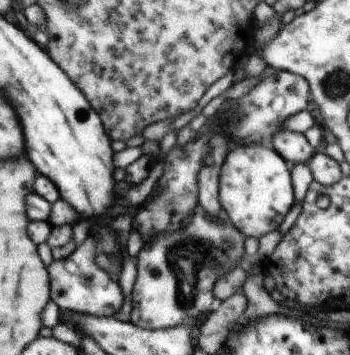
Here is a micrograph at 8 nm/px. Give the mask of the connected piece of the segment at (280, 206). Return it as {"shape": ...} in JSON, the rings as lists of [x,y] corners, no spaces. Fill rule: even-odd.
{"shape":[[[258,145],[234,147],[229,149],[222,161],[218,175],[218,203],[225,212],[224,218],[244,235],[259,238],[283,223],[284,216],[292,205],[292,189],[290,189],[290,175],[284,165],[284,160],[270,146]]]}

